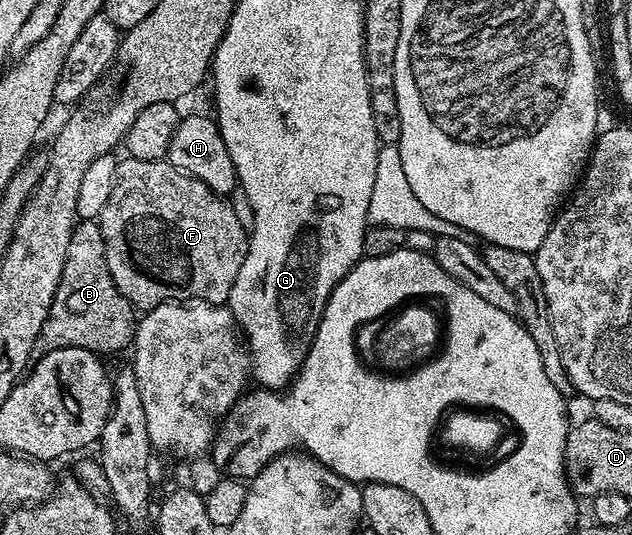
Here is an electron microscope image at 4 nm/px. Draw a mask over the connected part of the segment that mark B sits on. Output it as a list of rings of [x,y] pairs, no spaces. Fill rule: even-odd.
[[[80,222],[72,232],[70,246],[66,254],[66,262],[62,270],[60,285],[56,291],[54,302],[48,311],[44,328],[40,332],[40,340],[48,348],[81,348],[97,354],[104,352],[120,352],[124,347],[133,343],[138,327],[137,317],[134,315],[134,305],[116,289],[114,278],[106,262],[106,250],[99,223]]]

